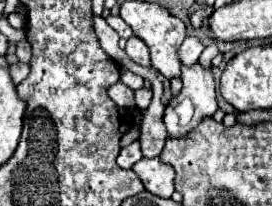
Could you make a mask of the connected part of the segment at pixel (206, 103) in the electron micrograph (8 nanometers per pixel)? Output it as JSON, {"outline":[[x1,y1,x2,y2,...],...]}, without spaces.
{"outline":[[198,61,194,65,182,67,182,91,176,99,166,105,164,123,170,137,190,133,204,117,212,117,218,109,216,105,216,85,212,69,202,67]]}

